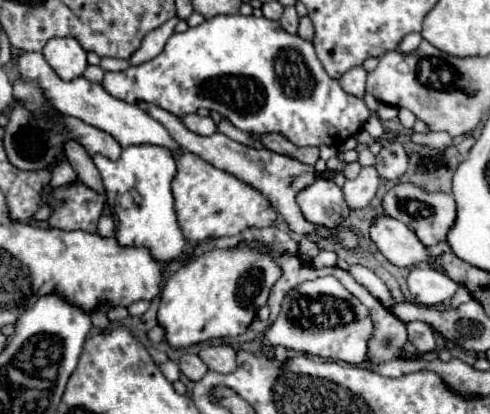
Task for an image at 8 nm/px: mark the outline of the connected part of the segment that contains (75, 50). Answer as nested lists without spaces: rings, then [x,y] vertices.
[[[73,37],[49,39],[43,47],[43,55],[63,81],[83,75],[87,67],[87,53]]]

